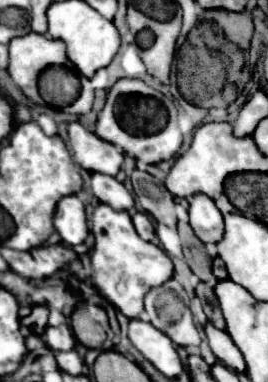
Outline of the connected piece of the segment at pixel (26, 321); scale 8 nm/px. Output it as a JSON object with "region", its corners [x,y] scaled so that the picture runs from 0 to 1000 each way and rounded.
{"region":[[[138,798],[138,804],[123,804],[116,825],[101,825],[101,830],[78,835],[78,846],[86,846],[116,872],[131,872],[131,877],[160,877],[168,861],[175,861],[175,825],[183,825],[175,804]]]}

